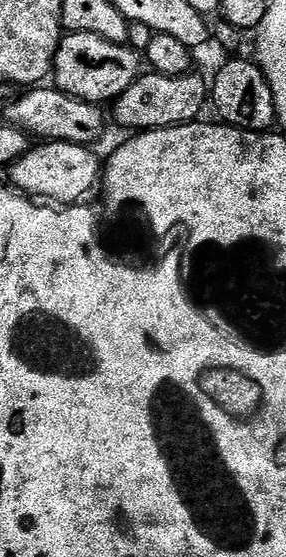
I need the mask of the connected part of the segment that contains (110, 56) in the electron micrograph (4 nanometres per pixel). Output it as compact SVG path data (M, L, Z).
M67 32L59 41L55 55L53 84L59 91L90 104L102 105L103 100L114 102L141 75L139 60L141 64L140 53L127 44L114 44L88 32Z

